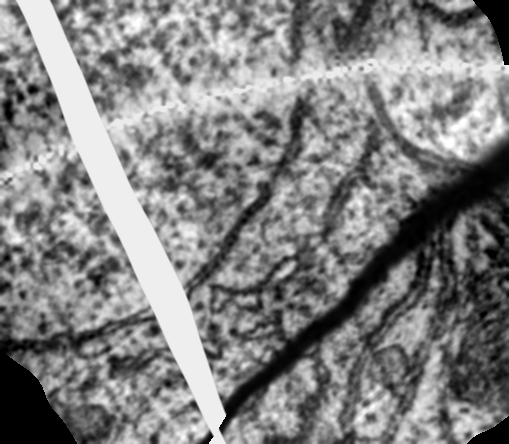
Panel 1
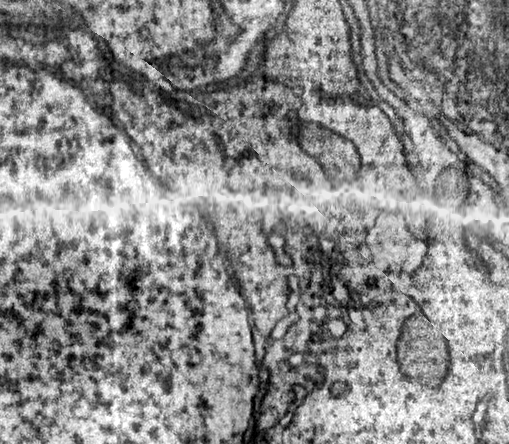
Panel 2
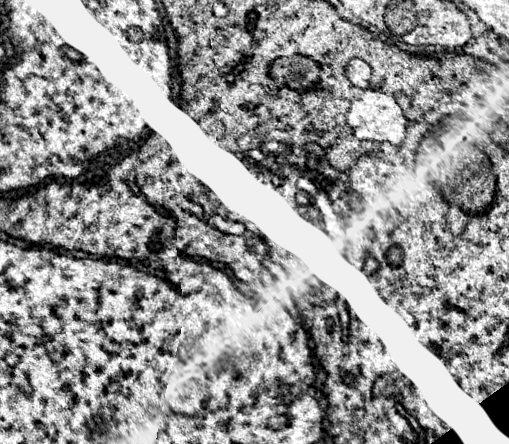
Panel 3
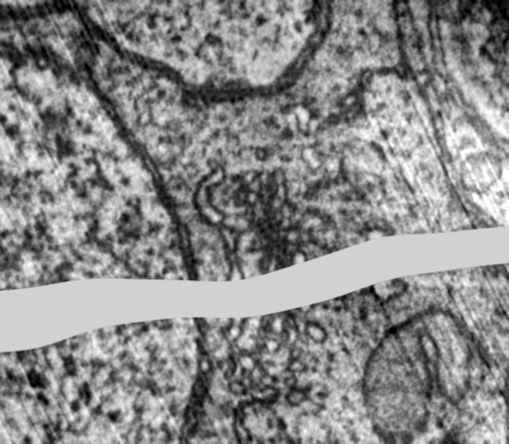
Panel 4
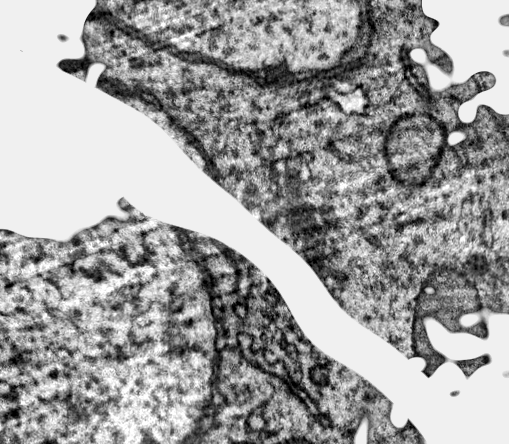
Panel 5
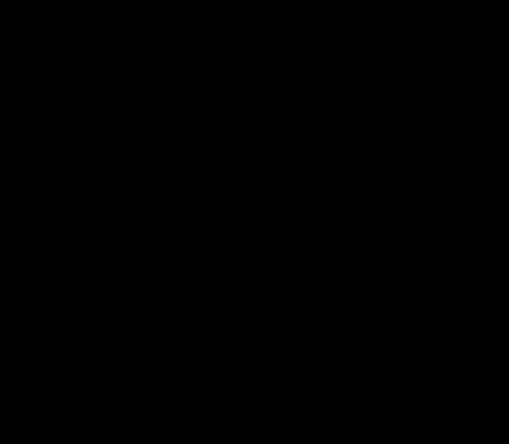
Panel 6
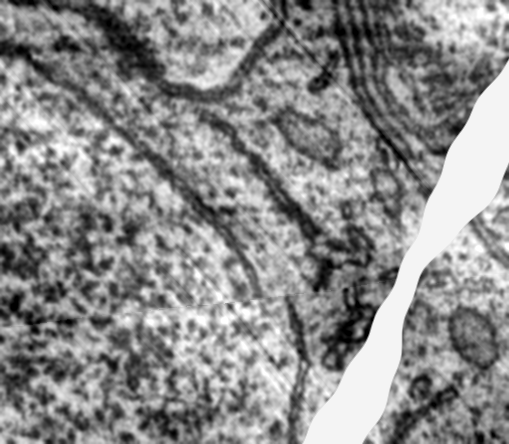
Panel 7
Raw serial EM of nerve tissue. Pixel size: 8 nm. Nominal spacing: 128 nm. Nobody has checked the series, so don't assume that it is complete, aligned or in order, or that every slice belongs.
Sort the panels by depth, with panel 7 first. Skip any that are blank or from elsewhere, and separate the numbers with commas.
7, 1, 2, 3, 4, 5

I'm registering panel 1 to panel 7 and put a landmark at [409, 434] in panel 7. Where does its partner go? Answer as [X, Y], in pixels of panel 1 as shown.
[137, 397]

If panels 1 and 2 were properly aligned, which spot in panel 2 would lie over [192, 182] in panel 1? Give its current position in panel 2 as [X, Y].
[185, 294]

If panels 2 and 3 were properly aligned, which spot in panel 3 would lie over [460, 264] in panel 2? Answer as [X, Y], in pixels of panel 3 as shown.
[442, 94]

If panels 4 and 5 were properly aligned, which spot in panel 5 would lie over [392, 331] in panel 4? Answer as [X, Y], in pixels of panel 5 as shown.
[437, 266]

